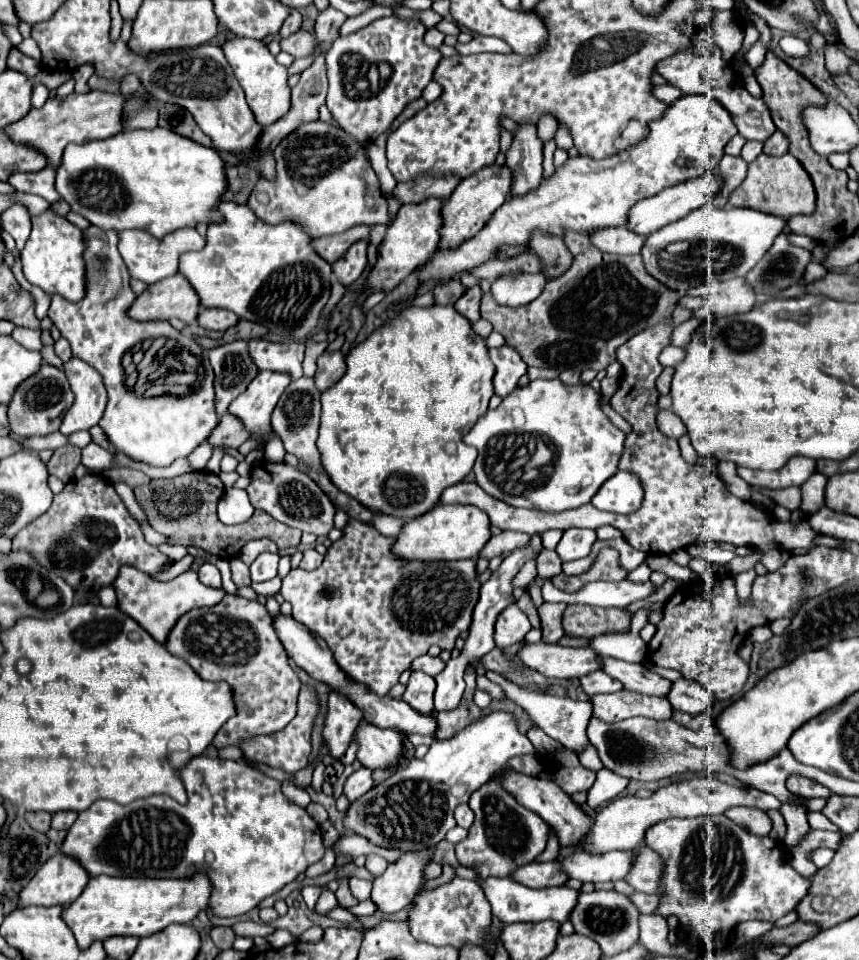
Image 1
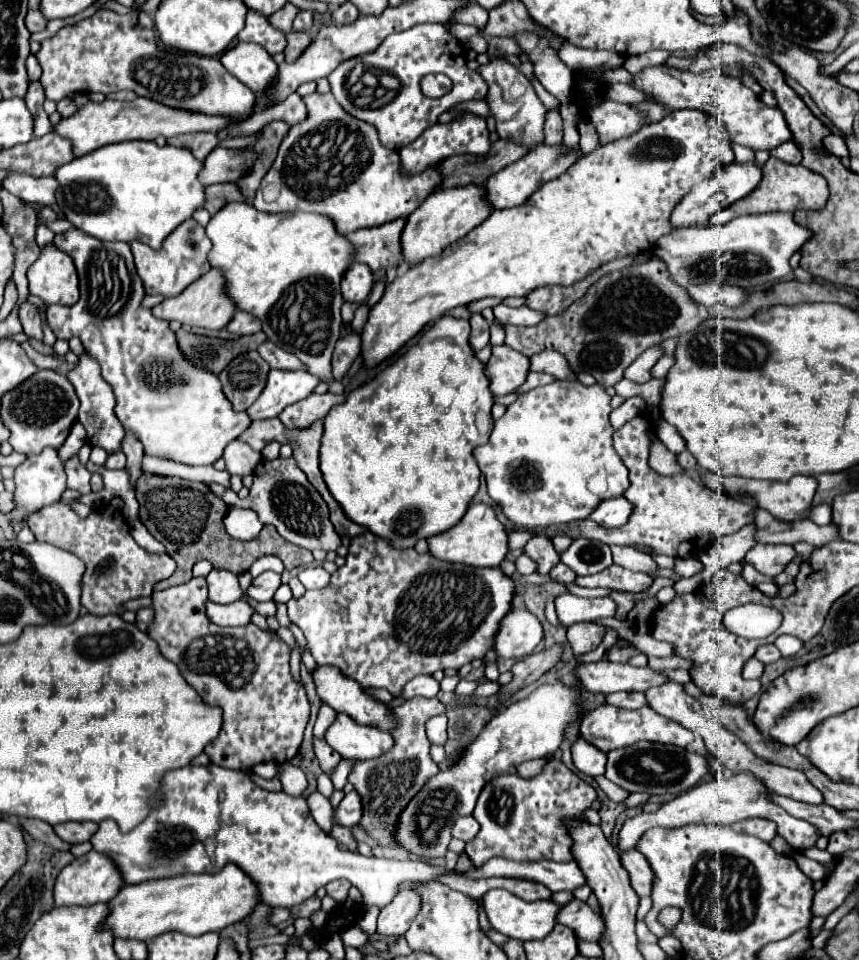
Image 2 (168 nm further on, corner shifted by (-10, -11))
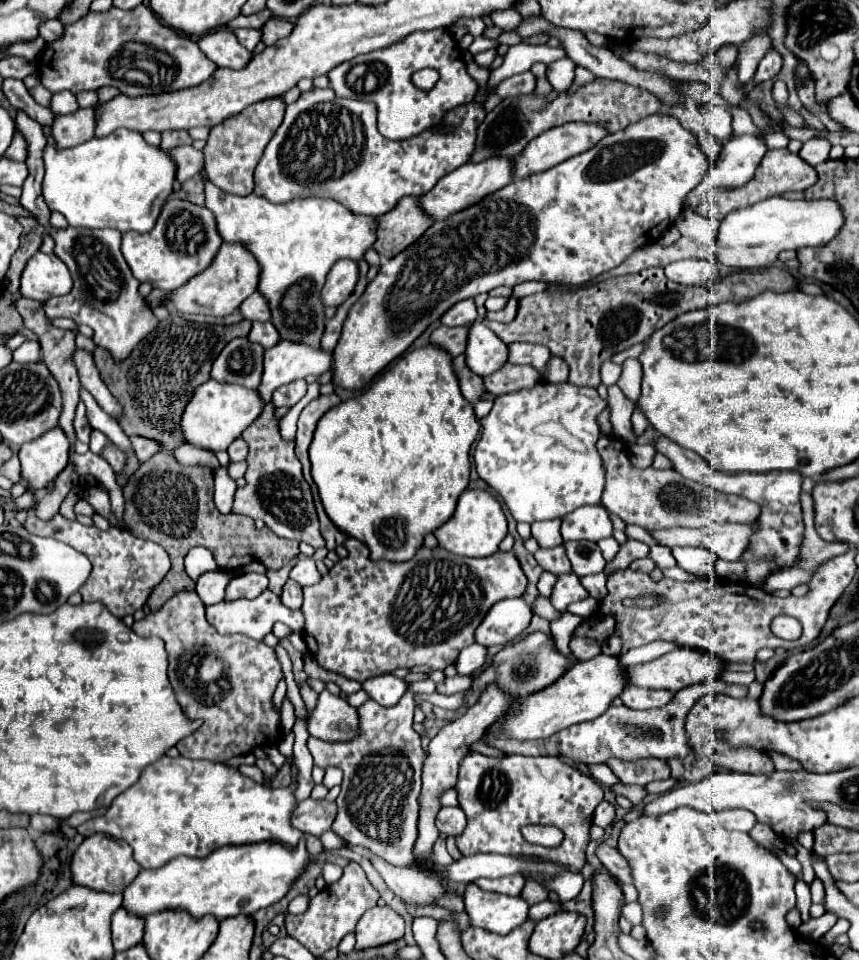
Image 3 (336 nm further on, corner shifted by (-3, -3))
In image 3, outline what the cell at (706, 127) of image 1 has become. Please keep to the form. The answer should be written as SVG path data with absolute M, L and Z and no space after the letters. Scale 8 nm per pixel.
M652 115L650 119L642 119L634 125L630 125L626 131L618 131L618 133L612 133L608 135L606 139L602 139L596 147L592 147L590 151L586 153L580 153L576 157L570 157L568 161L564 163L558 163L554 165L552 169L548 171L542 171L542 173L532 173L524 179L516 179L512 181L510 185L490 193L488 197L484 197L480 201L480 205L472 205L472 207L466 207L454 215L450 215L448 219L444 221L436 221L432 227L426 229L426 233L414 241L410 247L406 247L404 251L400 251L396 257L392 257L390 261L386 261L378 275L368 283L366 291L362 293L362 297L350 307L348 311L348 317L344 321L344 329L342 329L342 335L340 335L340 341L334 349L334 367L332 367L332 383L334 387L340 387L340 389L348 389L348 391L362 391L390 361L394 361L396 357L400 357L426 329L428 325L440 321L440 317L458 301L462 299L468 299L468 297L476 297L480 293L488 293L492 291L494 287L498 285L506 285L506 287L514 287L518 283L524 283L524 281L546 281L546 283L560 283L560 285L580 285L580 283L586 283L594 277L598 277L600 273L604 271L610 271L614 267L618 267L630 253L634 253L636 249L644 247L644 245L650 245L654 243L662 231L666 227L670 227L676 217L680 215L682 211L682 205L684 205L684 197L702 181L704 173L708 169L708 159L706 155L700 151L700 145L696 141L696 137L686 131L684 127L680 127L680 123L674 119L674 117L666 117L666 115Z

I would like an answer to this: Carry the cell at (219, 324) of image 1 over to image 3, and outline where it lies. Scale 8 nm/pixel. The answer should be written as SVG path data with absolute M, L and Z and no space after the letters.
M258 291L240 305L240 313L250 321L270 321L270 307L266 303L266 297Z

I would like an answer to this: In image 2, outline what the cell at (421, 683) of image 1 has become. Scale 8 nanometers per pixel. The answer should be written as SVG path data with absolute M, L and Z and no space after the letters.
M413 697L403 705L395 707L393 711L399 717L399 727L391 733L395 739L393 751L381 755L381 759L371 759L365 763L355 761L353 771L349 775L349 781L355 785L355 791L363 799L361 827L365 827L365 831L381 845L395 845L393 839L389 839L389 827L393 827L397 811L401 811L401 807L405 807L405 803L409 803L409 799L417 795L429 775L435 775L439 771L439 767L429 755L431 743L425 733L425 723L431 717L445 713L445 705L437 697Z

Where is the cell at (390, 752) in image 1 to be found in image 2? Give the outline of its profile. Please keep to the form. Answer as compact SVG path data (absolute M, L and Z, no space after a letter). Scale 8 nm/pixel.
M339 713L335 723L329 727L325 741L341 757L355 761L377 759L393 749L393 737L369 725L359 725L349 715Z

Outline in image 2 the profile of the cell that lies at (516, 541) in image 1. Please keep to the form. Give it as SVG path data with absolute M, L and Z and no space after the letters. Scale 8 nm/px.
M545 537L529 539L523 553L537 563L537 573L539 575L549 575L549 571L559 563L559 555L553 549L551 539L545 539Z

